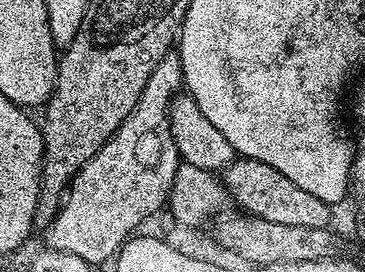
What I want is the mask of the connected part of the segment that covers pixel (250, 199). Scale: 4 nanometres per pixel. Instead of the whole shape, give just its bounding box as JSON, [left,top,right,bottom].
[223,156,330,227]

